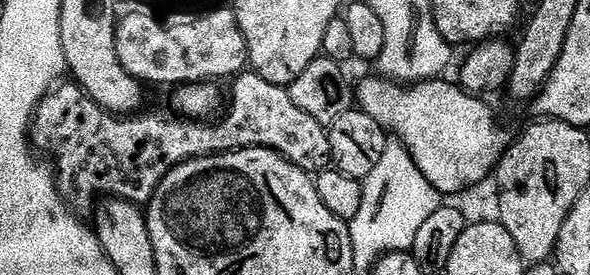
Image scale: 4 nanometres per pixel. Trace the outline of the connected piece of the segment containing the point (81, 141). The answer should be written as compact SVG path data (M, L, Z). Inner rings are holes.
M243 71L233 78L234 90L228 93L228 108L213 123L187 119L174 111L115 115L97 105L81 85L66 84L51 89L38 104L30 126L30 140L39 154L50 152L54 156L52 168L58 192L75 211L93 210L94 193L145 206L154 197L158 185L178 165L197 157L235 153L237 149L274 149L311 175L332 165L327 126L296 107L289 88L268 83L268 79L253 71Z

